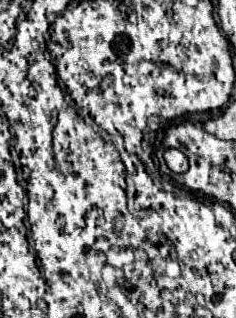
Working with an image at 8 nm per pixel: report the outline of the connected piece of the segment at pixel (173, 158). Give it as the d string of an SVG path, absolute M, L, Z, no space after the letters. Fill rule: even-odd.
M168 149L168 151L164 153L164 157L166 157L168 167L170 167L174 173L184 173L184 171L188 169L188 159L186 159L186 155L182 155L178 149Z

